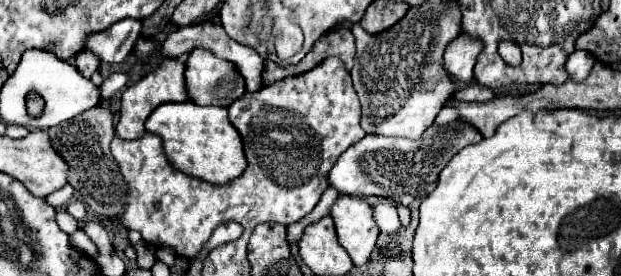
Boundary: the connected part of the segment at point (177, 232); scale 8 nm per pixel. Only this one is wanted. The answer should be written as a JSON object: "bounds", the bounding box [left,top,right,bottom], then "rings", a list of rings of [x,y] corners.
{"bounds":[111,57,365,258],"rings":[[[335,57],[325,59],[321,65],[303,75],[287,77],[283,81],[267,85],[263,87],[263,91],[257,91],[255,95],[245,93],[229,107],[229,119],[243,139],[247,169],[243,171],[243,175],[225,185],[203,183],[195,177],[175,171],[163,153],[161,139],[153,133],[145,133],[141,139],[135,141],[125,141],[119,137],[113,139],[111,153],[119,163],[121,175],[125,177],[129,189],[127,207],[121,217],[125,227],[139,231],[143,235],[143,241],[155,247],[171,245],[179,255],[194,258],[211,237],[215,229],[215,219],[217,223],[219,221],[241,223],[243,237],[249,237],[255,225],[265,221],[291,225],[313,211],[313,207],[319,203],[322,193],[328,187],[328,173],[338,157],[347,147],[351,147],[365,135],[365,131],[359,125],[361,105],[351,83],[351,75],[343,67],[343,63]]]}

